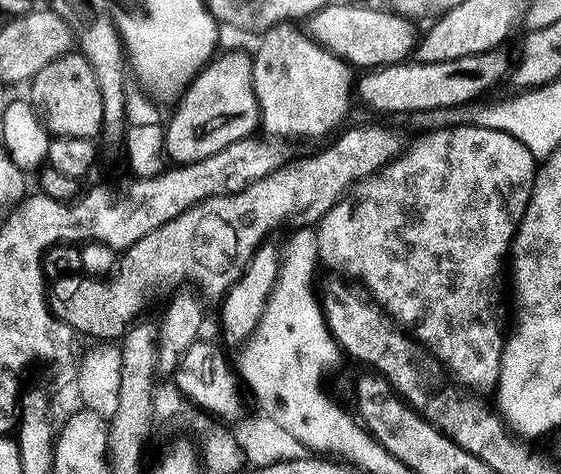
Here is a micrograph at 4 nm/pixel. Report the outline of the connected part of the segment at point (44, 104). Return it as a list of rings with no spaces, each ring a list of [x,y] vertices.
[[[72,52],[50,63],[35,76],[30,88],[29,101],[52,137],[96,139],[102,133],[104,112],[101,90],[93,69],[81,53]]]

